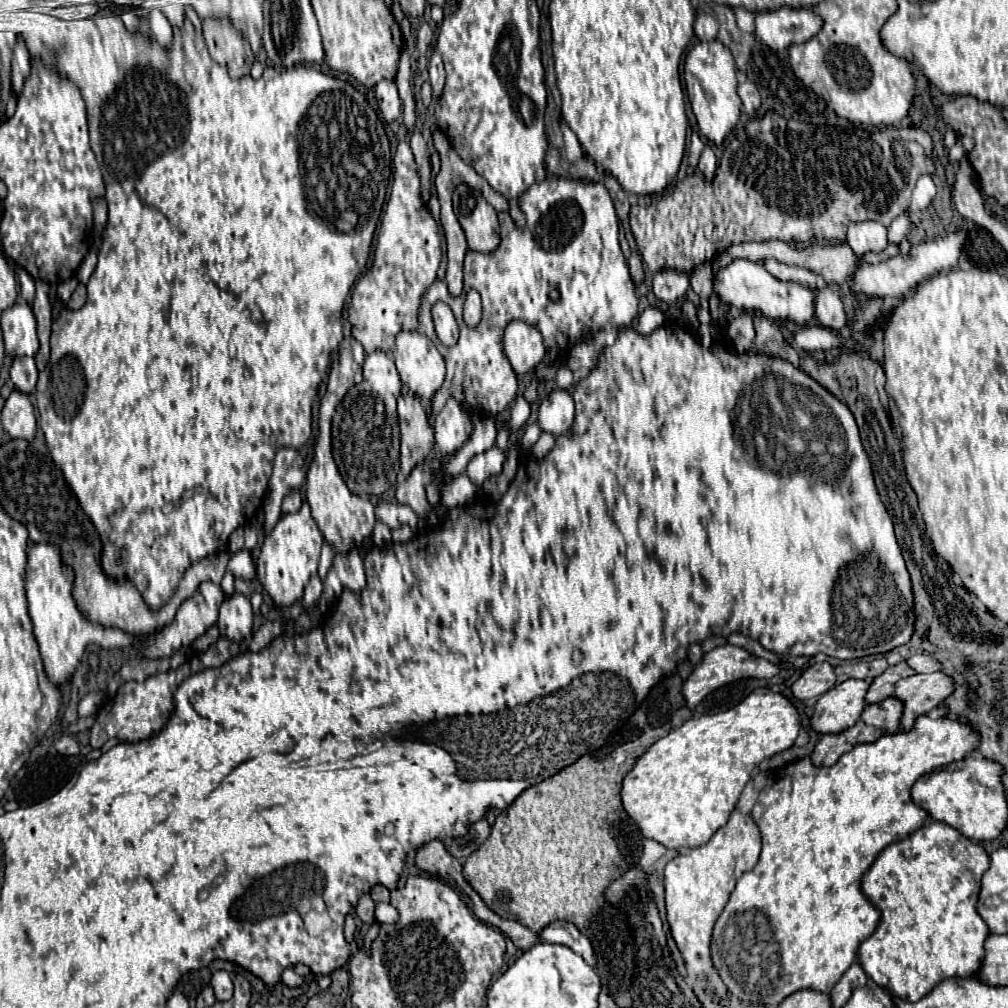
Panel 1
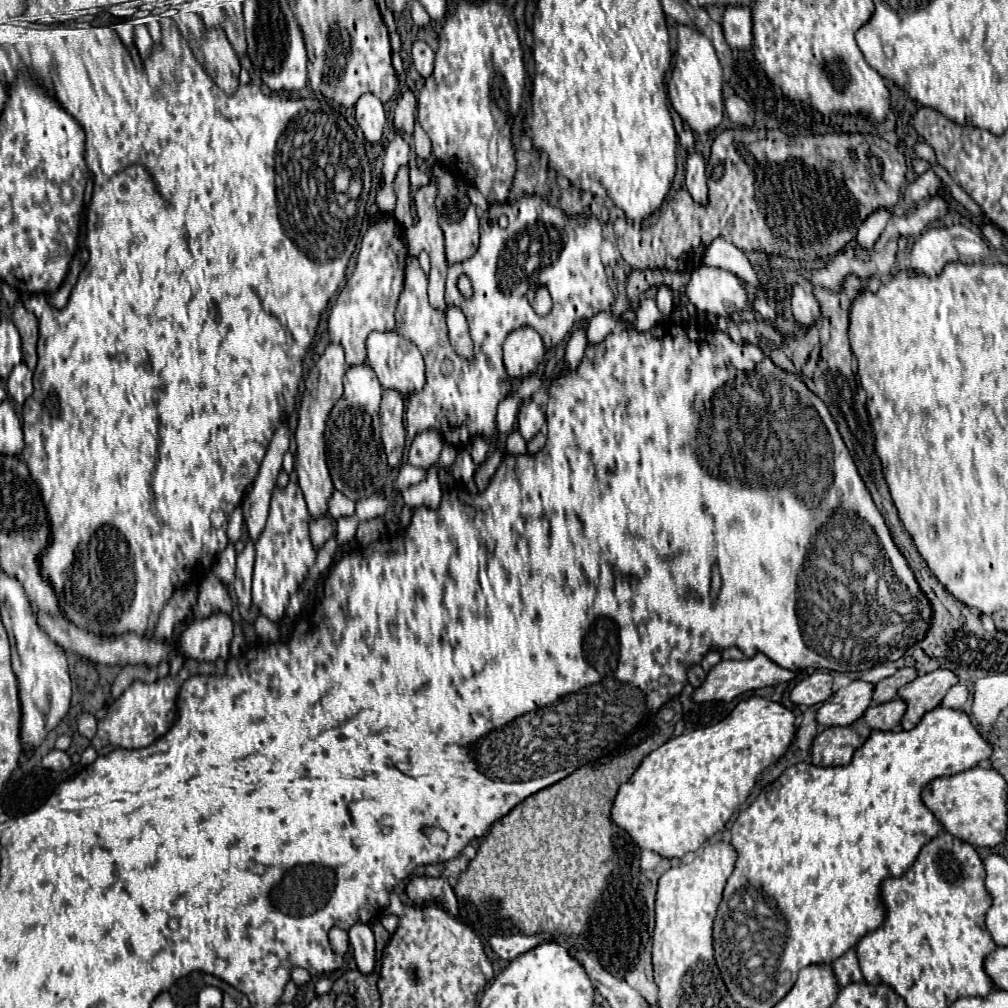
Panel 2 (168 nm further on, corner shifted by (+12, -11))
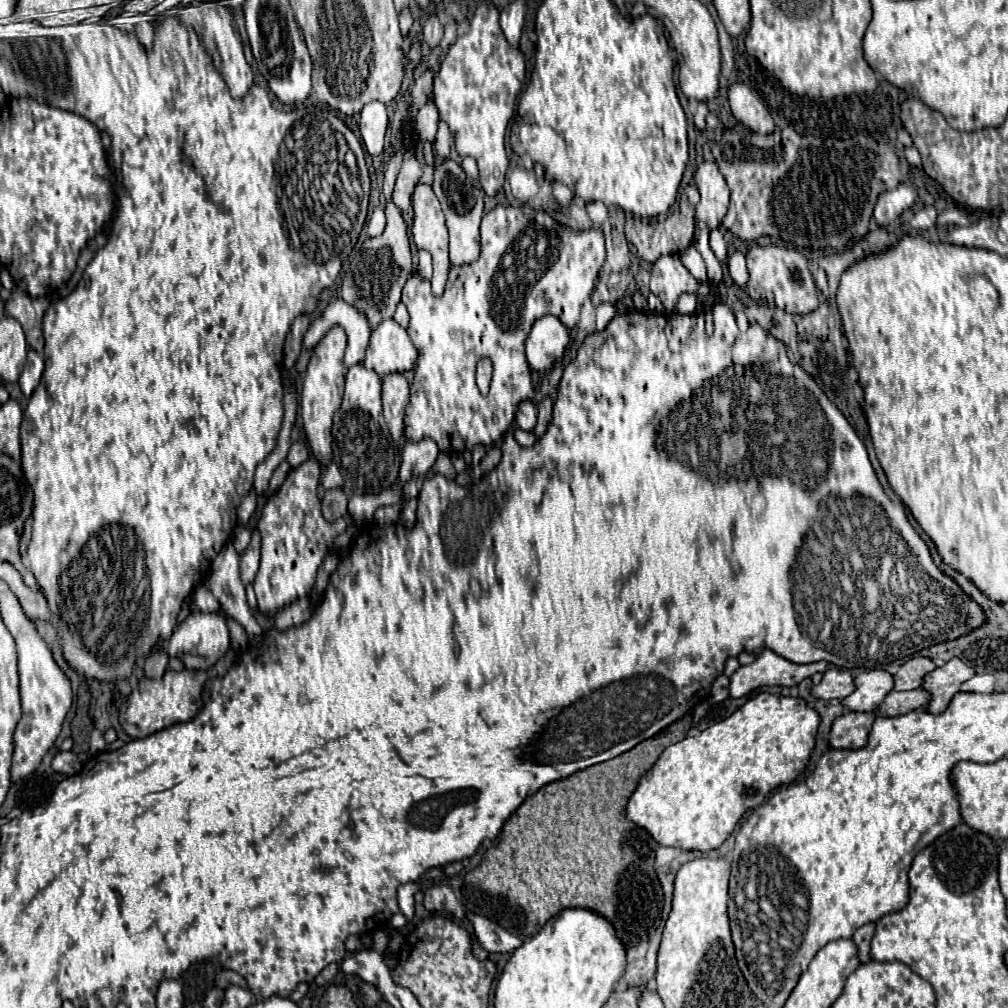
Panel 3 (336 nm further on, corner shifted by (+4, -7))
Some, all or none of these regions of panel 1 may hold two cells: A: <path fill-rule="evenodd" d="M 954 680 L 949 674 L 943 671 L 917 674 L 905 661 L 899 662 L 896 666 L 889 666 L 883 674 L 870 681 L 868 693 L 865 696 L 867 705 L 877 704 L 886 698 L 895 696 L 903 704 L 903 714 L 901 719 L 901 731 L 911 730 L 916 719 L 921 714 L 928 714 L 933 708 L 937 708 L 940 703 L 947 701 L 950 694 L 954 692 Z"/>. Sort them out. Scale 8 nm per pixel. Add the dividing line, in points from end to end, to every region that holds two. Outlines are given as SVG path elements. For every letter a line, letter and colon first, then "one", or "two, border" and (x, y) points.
A: two, border (916, 674), (913, 673), (900, 679), (895, 684), (895, 695)

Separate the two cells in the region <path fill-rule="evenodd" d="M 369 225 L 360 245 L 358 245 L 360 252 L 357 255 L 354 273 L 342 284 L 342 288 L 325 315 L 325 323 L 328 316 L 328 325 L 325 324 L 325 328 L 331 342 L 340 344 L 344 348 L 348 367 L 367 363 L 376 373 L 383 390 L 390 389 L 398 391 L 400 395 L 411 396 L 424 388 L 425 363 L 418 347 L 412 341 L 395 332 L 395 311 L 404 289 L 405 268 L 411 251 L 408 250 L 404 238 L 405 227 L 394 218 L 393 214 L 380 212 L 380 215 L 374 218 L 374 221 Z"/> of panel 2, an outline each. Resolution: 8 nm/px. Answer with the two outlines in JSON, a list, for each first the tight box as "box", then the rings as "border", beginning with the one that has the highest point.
[{"box":[325,212,411,367],"border":[[[380,212],[380,215],[374,218],[374,221],[369,225],[360,245],[358,245],[360,252],[357,255],[354,273],[342,284],[342,288],[340,288],[331,306],[329,306],[328,313],[325,315],[325,323],[328,316],[328,325],[325,324],[325,328],[329,333],[331,342],[340,344],[344,348],[348,367],[367,362],[366,341],[372,332],[395,331],[396,306],[404,289],[405,268],[411,254],[404,238],[405,227],[394,218],[393,214]]]},{"box":[366,331,425,395],"border":[[[374,331],[366,341],[367,364],[374,370],[383,390],[398,391],[400,395],[413,395],[422,391],[425,384],[425,363],[412,341],[401,337],[395,331]]]}]

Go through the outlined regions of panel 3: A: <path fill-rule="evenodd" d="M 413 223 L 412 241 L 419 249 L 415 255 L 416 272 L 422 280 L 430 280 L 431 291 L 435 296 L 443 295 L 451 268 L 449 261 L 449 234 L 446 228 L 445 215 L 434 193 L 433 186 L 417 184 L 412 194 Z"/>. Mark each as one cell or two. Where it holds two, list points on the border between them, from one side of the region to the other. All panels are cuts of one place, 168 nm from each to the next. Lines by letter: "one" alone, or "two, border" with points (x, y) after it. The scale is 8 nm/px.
A: two, border (419, 250), (424, 249), (431, 257), (432, 271), (430, 279)

